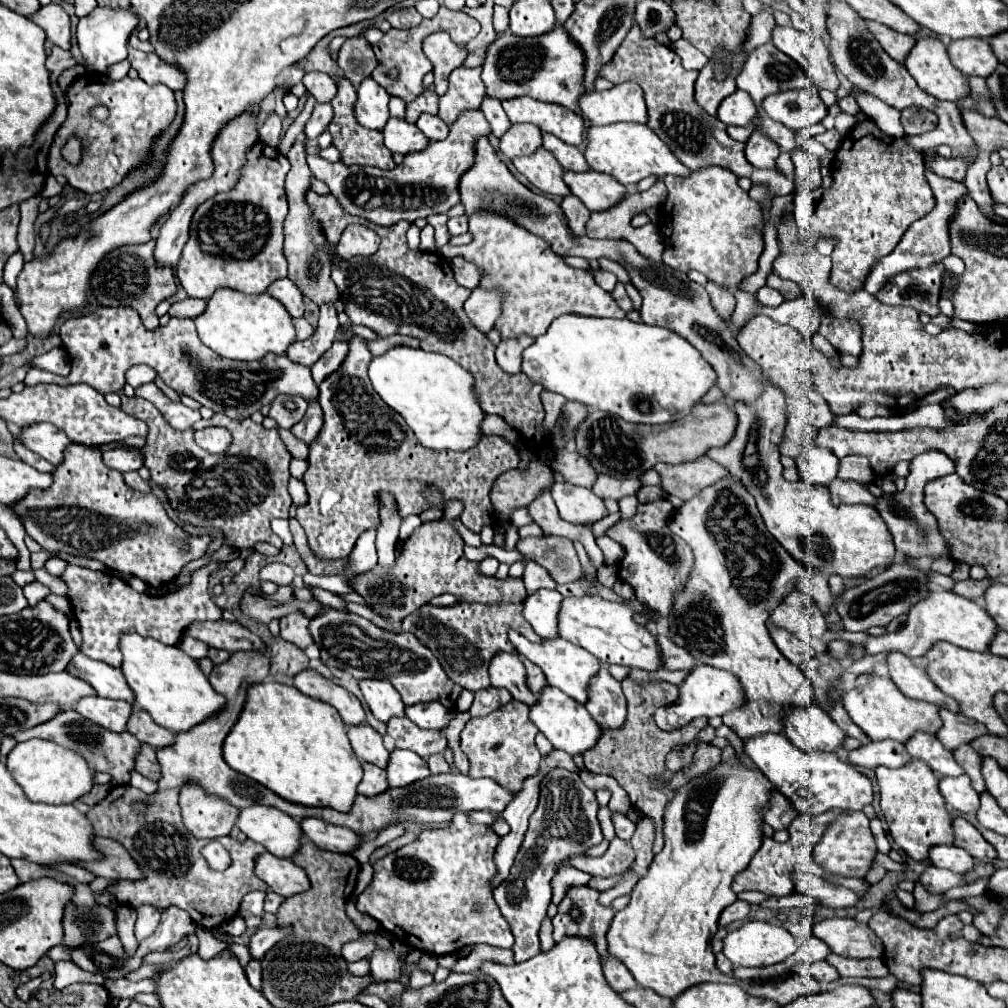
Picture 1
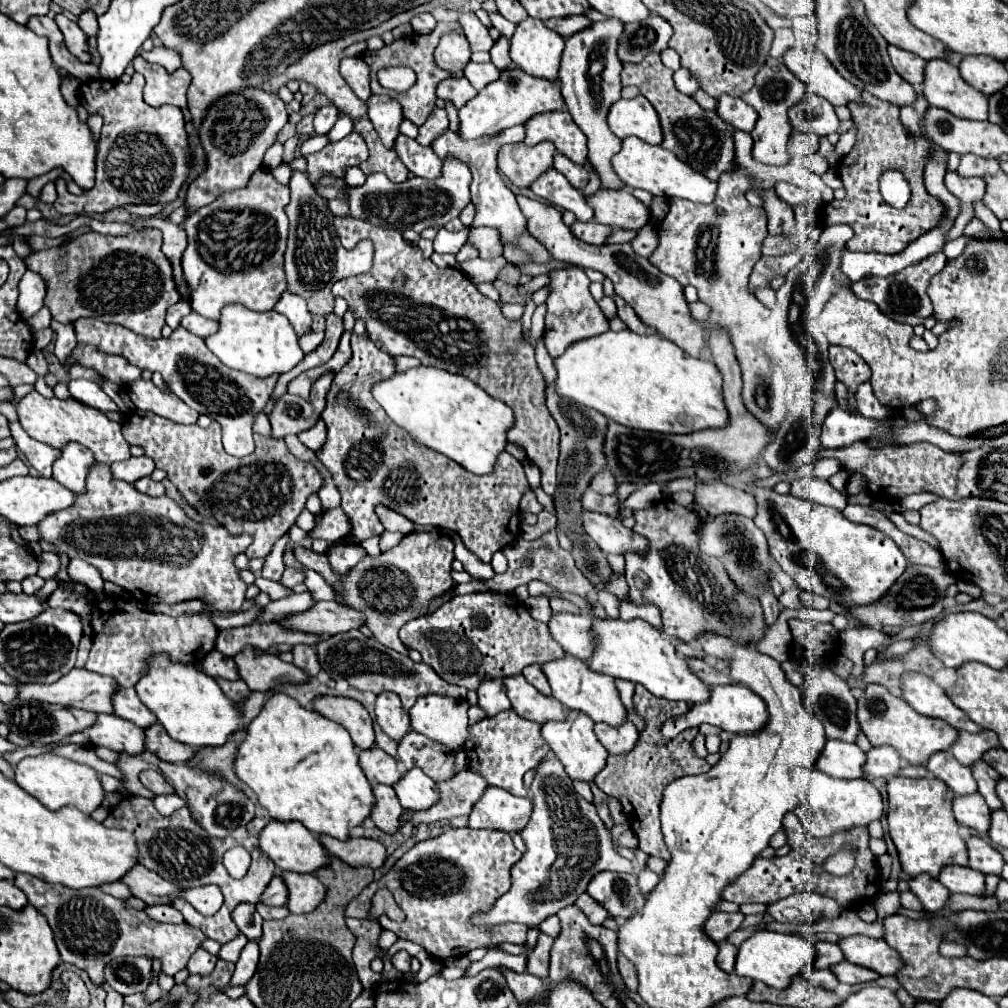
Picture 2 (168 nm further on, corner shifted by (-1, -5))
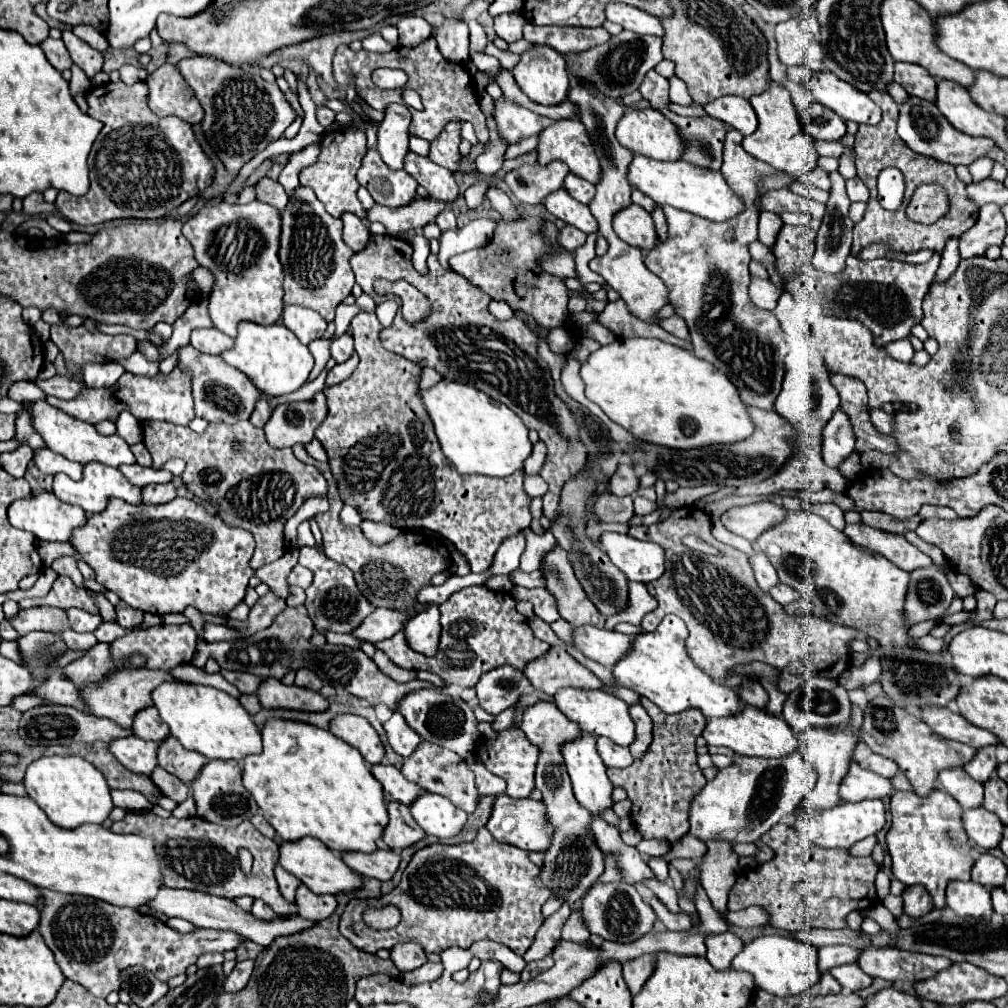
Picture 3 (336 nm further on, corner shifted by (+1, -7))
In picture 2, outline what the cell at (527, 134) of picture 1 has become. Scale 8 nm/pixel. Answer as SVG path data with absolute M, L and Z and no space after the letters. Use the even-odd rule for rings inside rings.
M512 143L504 145L498 153L498 171L516 187L530 187L540 175L544 175L554 165L556 147L552 143L538 143L536 147L528 147L526 143Z

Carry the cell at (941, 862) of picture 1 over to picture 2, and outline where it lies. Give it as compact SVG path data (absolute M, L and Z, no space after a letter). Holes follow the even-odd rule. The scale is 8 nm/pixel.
M944 867L938 881L950 893L968 893L976 897L986 897L984 875L980 875L978 871L972 871L970 867Z

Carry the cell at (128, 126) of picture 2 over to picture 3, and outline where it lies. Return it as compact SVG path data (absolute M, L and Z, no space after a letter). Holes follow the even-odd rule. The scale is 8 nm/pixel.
M122 81L106 83L102 87L92 87L86 93L86 101L90 107L88 115L102 121L104 127L90 151L90 175L92 175L90 191L84 197L74 197L70 193L58 193L56 197L54 205L64 219L78 225L98 225L120 217L158 219L166 217L180 203L184 203L190 197L196 197L204 187L212 183L214 165L202 151L200 143L196 141L192 125L174 115L170 117L154 115L146 105L146 95L148 85L144 81L136 85L126 85Z

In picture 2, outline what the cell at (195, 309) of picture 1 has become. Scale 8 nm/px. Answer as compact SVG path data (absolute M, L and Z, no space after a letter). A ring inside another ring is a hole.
M190 313L182 319L182 327L188 329L190 333L206 339L208 335L214 335L218 331L218 323L216 321L210 321L210 319L204 319L202 315L196 315L196 313Z

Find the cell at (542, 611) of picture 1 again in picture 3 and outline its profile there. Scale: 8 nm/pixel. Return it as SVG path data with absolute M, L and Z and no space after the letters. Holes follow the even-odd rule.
M592 625L574 627L572 637L574 637L574 647L578 651L582 651L588 659L606 667L612 667L630 649L628 635L622 635L618 631L598 629Z

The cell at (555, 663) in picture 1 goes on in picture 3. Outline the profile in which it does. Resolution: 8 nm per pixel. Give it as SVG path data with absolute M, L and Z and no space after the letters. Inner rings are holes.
M564 687L554 695L554 701L556 701L556 707L570 721L576 721L584 733L590 733L590 735L596 735L596 737L604 735L604 737L608 737L614 743L624 745L624 747L628 747L634 741L634 723L628 715L628 705L622 699L618 699L618 697L614 697L606 691Z

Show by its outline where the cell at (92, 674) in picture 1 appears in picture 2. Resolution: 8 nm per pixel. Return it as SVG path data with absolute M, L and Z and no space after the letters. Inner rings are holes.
M118 689L116 695L112 697L114 701L114 713L126 721L132 721L134 725L148 729L156 723L156 715L152 715L152 711L148 711L148 707L144 707L144 703L138 699L136 691L130 689Z

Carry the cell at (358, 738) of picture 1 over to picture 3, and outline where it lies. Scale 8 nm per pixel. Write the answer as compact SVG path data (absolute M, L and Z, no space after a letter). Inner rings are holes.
M378 763L378 765L370 765L370 771L382 783L386 801L400 801L404 805L410 805L422 793L422 789L406 781L406 777L394 765Z

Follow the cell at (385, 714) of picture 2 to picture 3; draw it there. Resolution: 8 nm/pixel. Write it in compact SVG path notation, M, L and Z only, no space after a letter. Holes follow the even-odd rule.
M394 711L392 717L382 727L386 731L390 747L402 757L408 757L416 749L416 745L420 743L418 733L404 721L404 717L398 711Z

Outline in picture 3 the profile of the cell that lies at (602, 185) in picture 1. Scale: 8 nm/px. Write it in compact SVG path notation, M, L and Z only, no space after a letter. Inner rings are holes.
M634 203L628 205L626 209L620 209L614 215L612 227L622 241L634 247L640 247L644 253L648 253L656 245L658 237L656 237L656 229L654 229L650 213L646 213L646 209Z

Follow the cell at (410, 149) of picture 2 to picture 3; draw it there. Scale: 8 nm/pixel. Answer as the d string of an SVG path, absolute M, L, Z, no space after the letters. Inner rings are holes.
M408 151L404 169L430 193L430 197L442 201L454 201L458 197L458 185L454 181L454 173L450 173L450 169L442 169L428 157Z

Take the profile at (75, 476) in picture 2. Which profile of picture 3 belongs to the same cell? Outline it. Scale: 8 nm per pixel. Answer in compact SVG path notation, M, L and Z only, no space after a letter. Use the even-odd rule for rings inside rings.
M86 463L84 465L84 475L82 475L82 481L74 481L70 477L66 477L64 473L58 473L54 475L54 489L58 499L66 501L66 503L74 503L74 505L80 505L86 513L100 513L104 507L106 507L106 501L110 497L120 497L124 501L130 501L130 503L142 503L140 499L140 489L130 485L126 481L126 477L122 473L118 473L118 469L114 467L106 467L102 463Z

